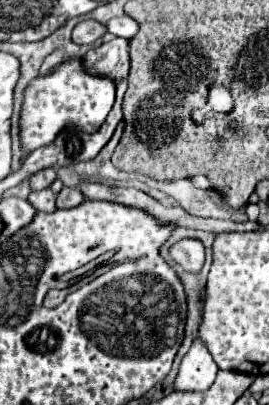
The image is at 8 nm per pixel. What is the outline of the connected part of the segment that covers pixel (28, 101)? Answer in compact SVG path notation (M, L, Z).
M70 58L48 74L40 74L30 80L24 90L24 102L20 112L20 144L22 154L28 156L36 148L42 148L60 134L66 126L80 126L82 132L92 134L106 120L116 98L114 78L92 74L86 70L82 58Z

